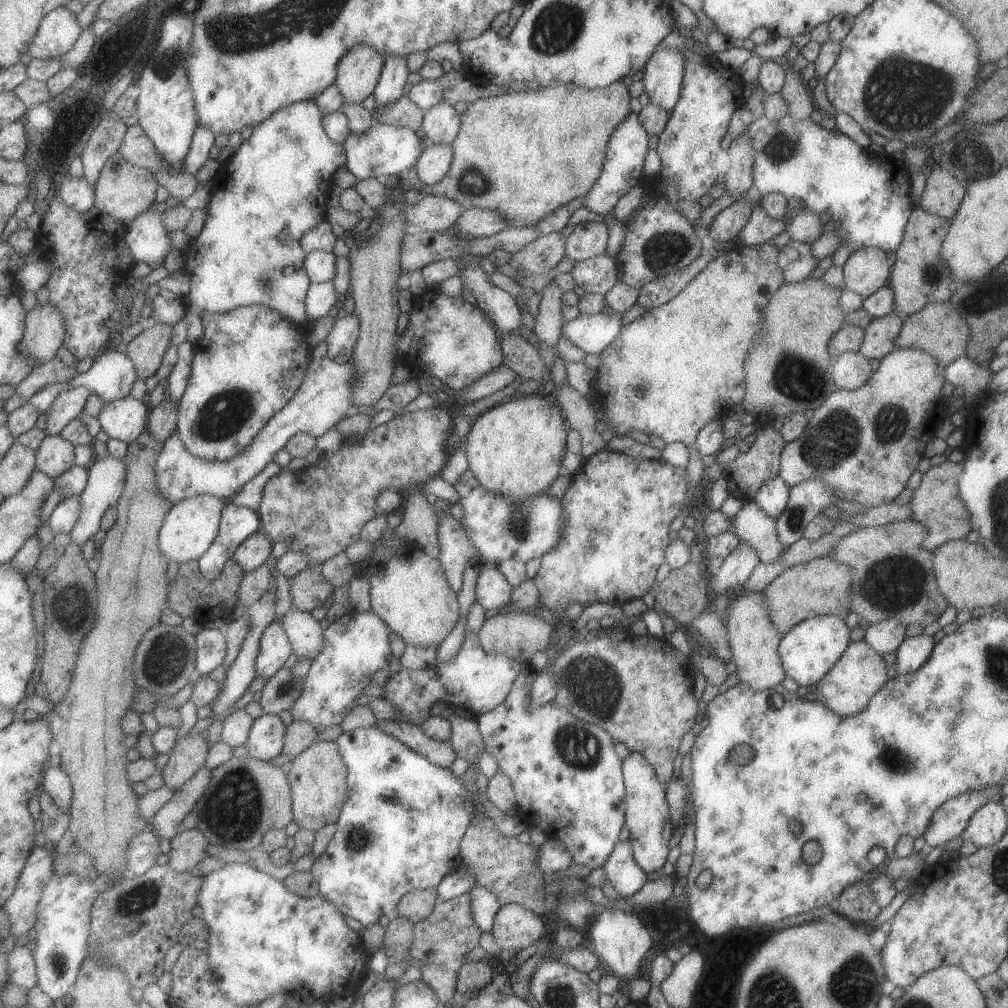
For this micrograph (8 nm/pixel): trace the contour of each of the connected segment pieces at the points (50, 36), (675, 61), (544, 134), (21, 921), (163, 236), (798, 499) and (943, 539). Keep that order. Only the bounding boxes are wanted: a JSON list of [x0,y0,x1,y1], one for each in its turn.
[[30,7,85,59],[643,50,685,113],[422,81,632,227],[6,845,56,937],[127,209,175,269],[775,480,843,547],[909,459,971,552]]

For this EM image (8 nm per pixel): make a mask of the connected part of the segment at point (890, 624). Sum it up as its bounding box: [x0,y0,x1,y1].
[864,619,906,657]

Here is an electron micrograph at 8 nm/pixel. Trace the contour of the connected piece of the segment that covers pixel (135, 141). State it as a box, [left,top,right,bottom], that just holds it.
[119,124,171,172]

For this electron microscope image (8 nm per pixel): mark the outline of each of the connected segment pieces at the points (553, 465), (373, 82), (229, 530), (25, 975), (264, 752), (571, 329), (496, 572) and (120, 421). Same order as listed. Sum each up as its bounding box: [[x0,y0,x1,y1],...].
[[465,391,569,499],[337,46,387,104],[199,501,264,581],[8,943,39,992],[247,713,289,761],[564,312,623,355],[477,565,515,610],[99,396,151,444]]

